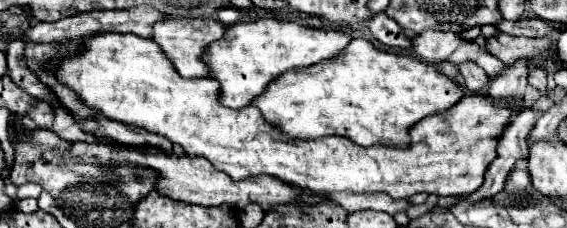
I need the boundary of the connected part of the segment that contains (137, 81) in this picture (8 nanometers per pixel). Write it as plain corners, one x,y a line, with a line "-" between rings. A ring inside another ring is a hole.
91,34
83,38
77,54
63,58
51,58
47,72
57,78
77,94
77,98
91,108
97,116
117,120
121,124
137,126
149,130
151,134
161,134
173,144
181,144
185,154
207,158
217,170
227,172
231,178
249,178
269,174
289,182
301,190
311,192
385,192
391,198
411,198
417,192
429,192
437,196
469,196
483,184
483,174
489,162
495,158
497,138
501,136
505,124
509,122
511,110
501,102
495,104
489,96
467,94
457,104
446,111
427,116
411,126
411,142
405,148
395,146
357,146
351,138
323,136
317,140
289,140
279,134
279,130
265,122
263,114
255,106
245,110
229,110
219,104
219,84
211,78
181,78
163,50
147,40
137,38
137,34

